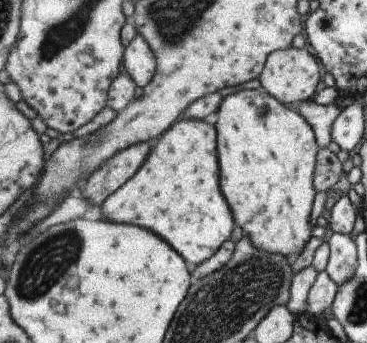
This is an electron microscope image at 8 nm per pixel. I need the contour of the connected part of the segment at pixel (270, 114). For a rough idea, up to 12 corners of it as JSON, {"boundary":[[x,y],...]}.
{"boundary":[[261,87],[223,97],[219,185],[255,249],[311,237],[318,147]]}

